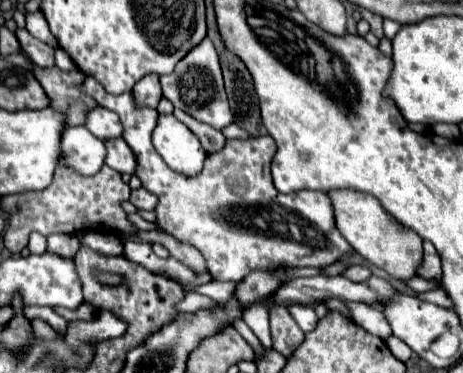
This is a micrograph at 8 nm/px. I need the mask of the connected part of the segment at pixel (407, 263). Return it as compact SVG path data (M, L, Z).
M332 190L328 196L334 206L336 228L360 256L394 278L416 276L416 268L422 262L422 240L416 232L404 230L404 226L392 222L390 216L386 216L386 210L382 210L380 202L368 194L358 194L356 190Z

